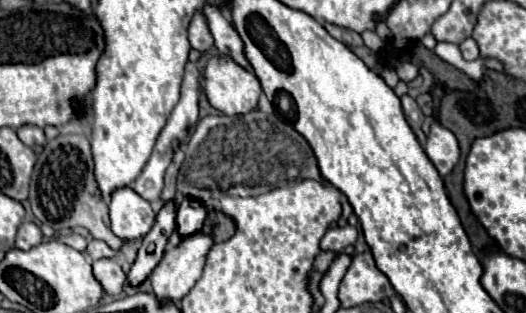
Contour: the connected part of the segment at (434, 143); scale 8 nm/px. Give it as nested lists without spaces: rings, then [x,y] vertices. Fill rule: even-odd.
[[[438,123],[432,125],[424,151],[442,177],[454,169],[460,157],[460,149],[458,149],[458,141],[454,133]]]

